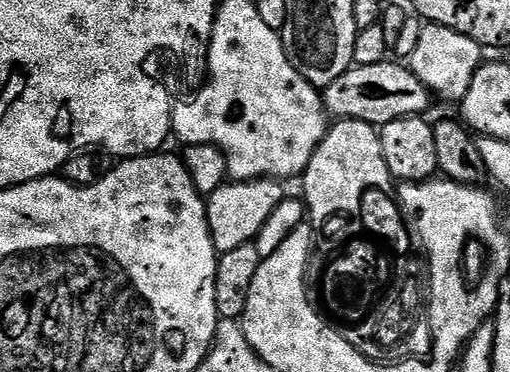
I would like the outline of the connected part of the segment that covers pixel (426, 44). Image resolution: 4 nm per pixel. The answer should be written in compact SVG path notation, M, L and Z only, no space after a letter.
M424 24L421 39L417 39L417 48L409 58L409 67L425 83L436 98L443 101L462 102L469 91L469 83L473 83L473 75L484 64L484 46L477 44L469 35L461 35L461 31L453 31L444 25Z

